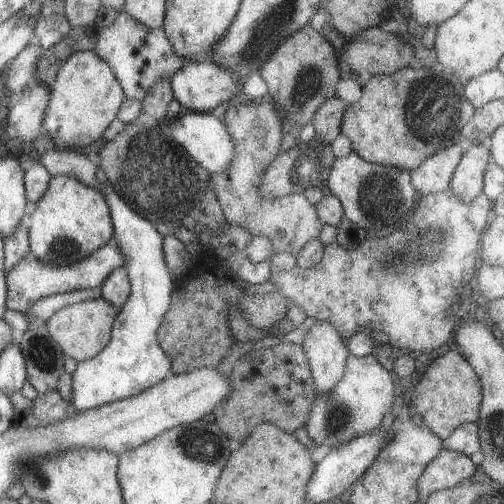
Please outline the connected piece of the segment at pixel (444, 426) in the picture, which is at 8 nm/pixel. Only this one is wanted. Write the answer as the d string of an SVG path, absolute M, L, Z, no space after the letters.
M450 344L437 352L418 382L411 386L409 398L422 416L423 426L444 440L457 426L478 422L483 399L481 380L460 351Z

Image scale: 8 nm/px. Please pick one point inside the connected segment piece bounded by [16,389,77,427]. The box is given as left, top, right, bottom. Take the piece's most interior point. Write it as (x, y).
(49, 407)

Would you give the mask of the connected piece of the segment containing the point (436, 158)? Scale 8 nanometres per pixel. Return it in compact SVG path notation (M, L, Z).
M458 142L436 151L412 170L411 183L419 196L446 190L463 154L464 150Z

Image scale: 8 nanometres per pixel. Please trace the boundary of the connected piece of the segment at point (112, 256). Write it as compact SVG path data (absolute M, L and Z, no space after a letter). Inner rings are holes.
M114 237L85 259L62 267L46 264L28 252L7 273L5 272L6 298L4 304L8 310L24 313L37 300L76 289L100 287L110 271L118 267L125 267L125 262Z

